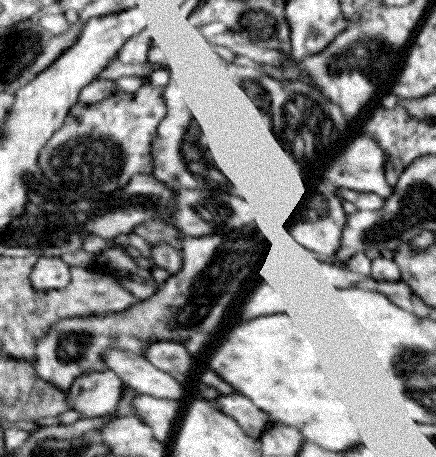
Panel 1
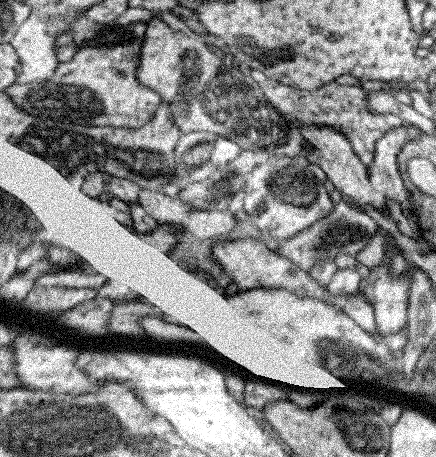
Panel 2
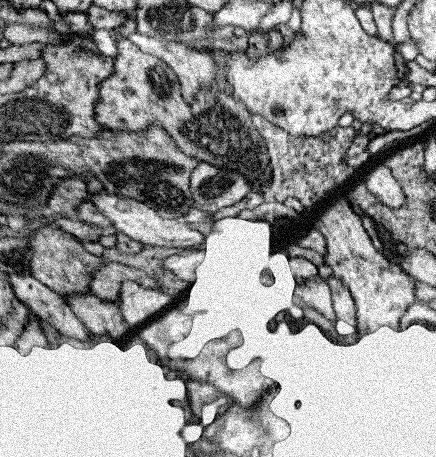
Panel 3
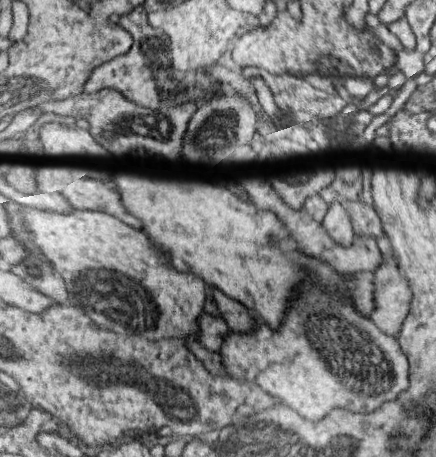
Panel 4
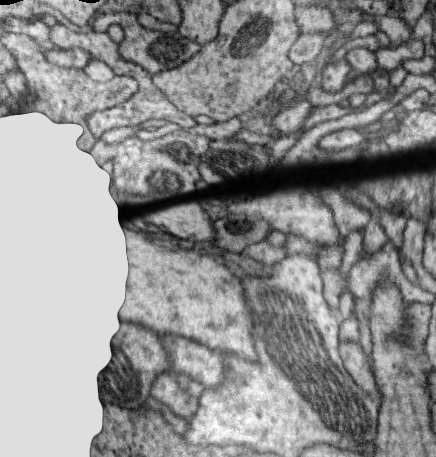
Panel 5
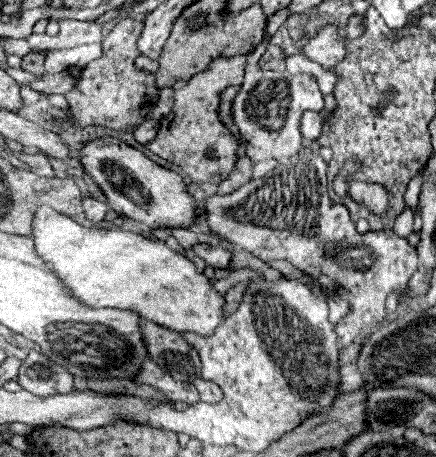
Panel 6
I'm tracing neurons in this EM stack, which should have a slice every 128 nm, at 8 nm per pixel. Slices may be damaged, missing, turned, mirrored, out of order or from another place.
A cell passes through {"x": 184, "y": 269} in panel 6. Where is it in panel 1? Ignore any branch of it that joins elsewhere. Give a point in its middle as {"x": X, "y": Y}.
{"x": 305, "y": 373}

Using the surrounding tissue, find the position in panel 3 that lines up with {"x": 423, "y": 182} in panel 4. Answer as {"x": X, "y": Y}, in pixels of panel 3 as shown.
{"x": 375, "y": 246}

